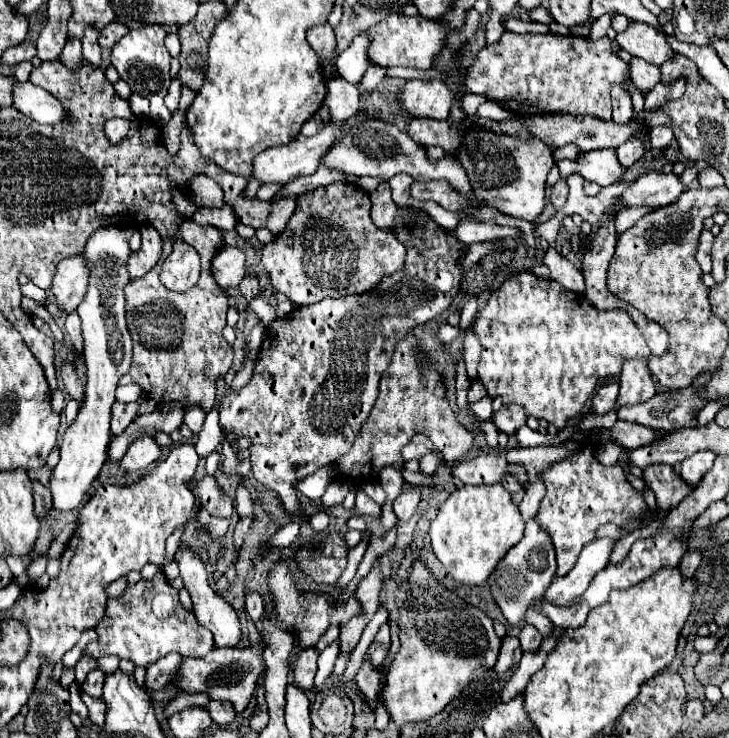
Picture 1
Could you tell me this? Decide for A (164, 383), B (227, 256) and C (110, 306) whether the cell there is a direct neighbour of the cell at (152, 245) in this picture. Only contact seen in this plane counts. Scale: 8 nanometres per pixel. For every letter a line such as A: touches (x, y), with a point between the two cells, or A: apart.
A: touches (155, 265)
B: apart
C: touches (126, 266)

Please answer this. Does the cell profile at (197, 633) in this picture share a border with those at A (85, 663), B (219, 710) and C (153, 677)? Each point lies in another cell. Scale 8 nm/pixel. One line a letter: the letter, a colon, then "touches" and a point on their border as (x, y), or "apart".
A: touches (90, 655)
B: apart
C: touches (164, 656)

